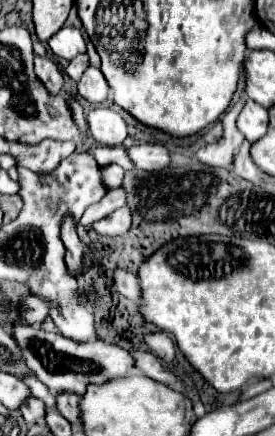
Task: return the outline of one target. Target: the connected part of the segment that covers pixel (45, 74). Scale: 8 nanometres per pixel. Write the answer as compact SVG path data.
M35 56L35 74L37 78L49 88L49 92L57 94L63 88L63 76L57 68L57 64L45 56Z

